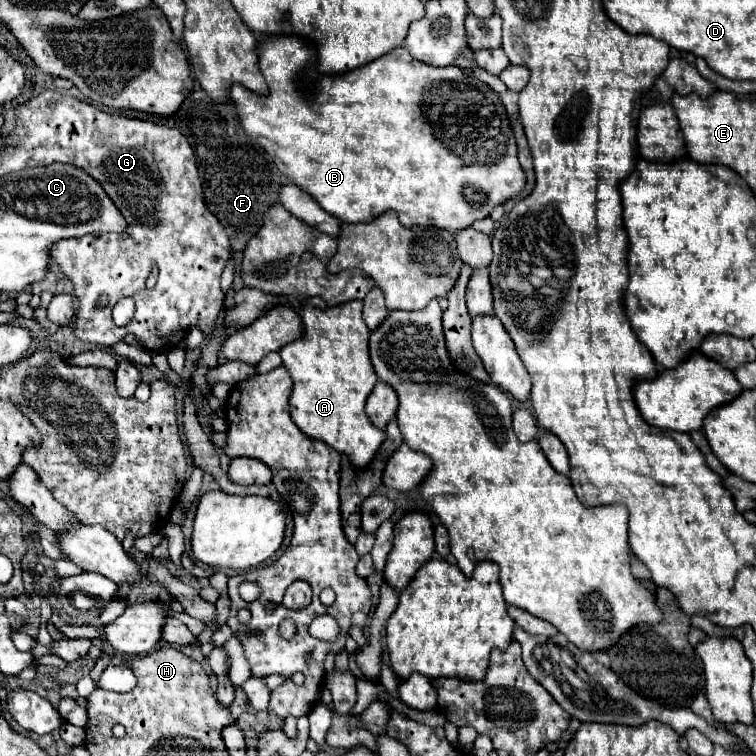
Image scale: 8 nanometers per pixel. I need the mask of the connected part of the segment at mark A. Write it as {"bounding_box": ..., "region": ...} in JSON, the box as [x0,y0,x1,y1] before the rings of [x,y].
{"bounding_box":[278,301,386,467],"region":[[[348,301],[336,307],[312,307],[308,303],[302,303],[298,315],[302,319],[302,335],[278,351],[282,357],[282,365],[288,369],[294,381],[290,395],[292,419],[308,437],[320,439],[336,451],[346,453],[354,467],[366,467],[378,451],[380,443],[386,439],[386,435],[384,431],[376,429],[364,413],[366,399],[372,393],[378,379],[372,371],[372,363],[368,357],[370,331],[362,319],[362,301]]]}

